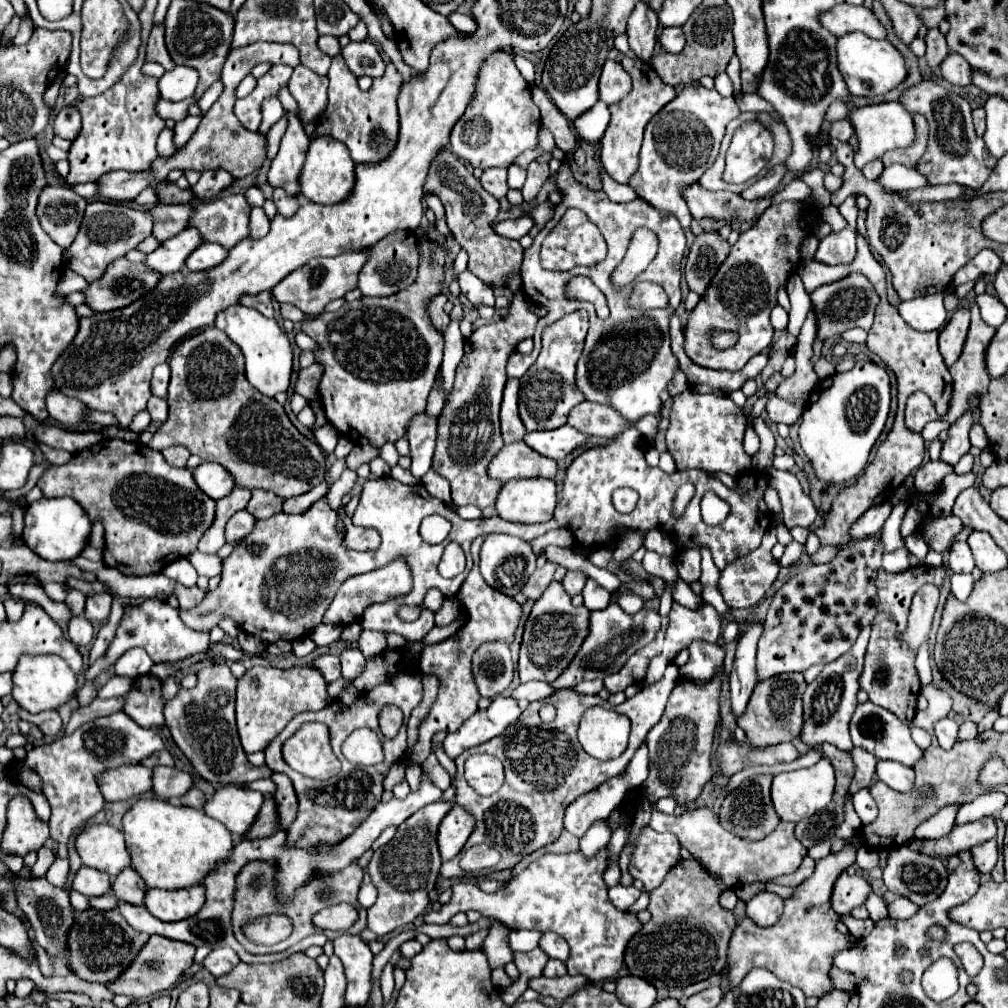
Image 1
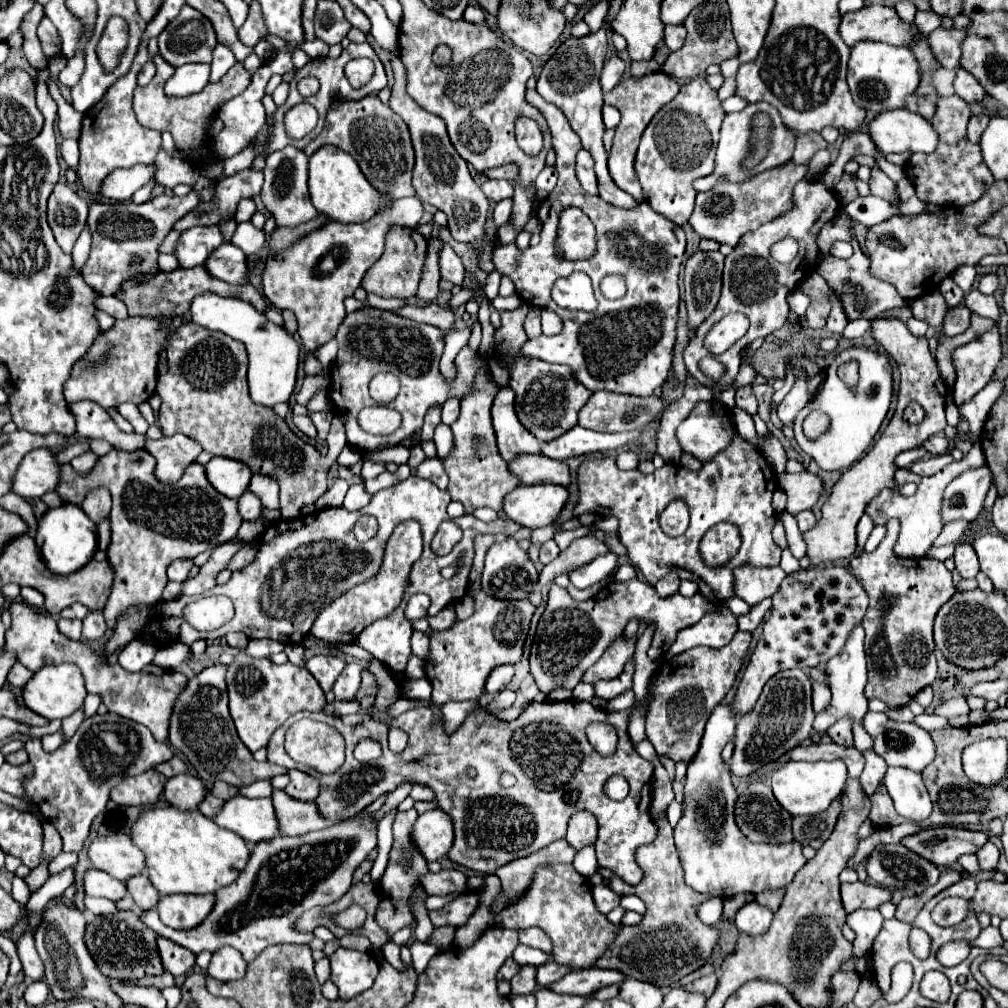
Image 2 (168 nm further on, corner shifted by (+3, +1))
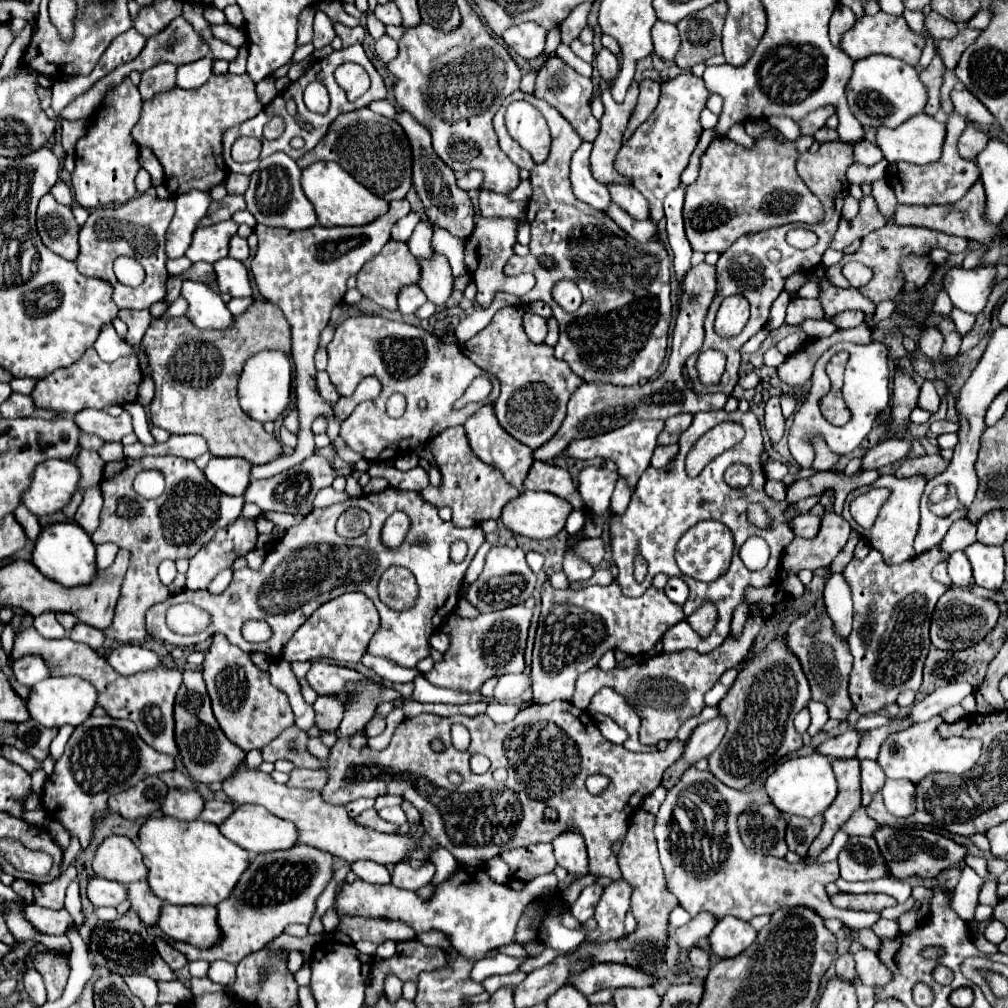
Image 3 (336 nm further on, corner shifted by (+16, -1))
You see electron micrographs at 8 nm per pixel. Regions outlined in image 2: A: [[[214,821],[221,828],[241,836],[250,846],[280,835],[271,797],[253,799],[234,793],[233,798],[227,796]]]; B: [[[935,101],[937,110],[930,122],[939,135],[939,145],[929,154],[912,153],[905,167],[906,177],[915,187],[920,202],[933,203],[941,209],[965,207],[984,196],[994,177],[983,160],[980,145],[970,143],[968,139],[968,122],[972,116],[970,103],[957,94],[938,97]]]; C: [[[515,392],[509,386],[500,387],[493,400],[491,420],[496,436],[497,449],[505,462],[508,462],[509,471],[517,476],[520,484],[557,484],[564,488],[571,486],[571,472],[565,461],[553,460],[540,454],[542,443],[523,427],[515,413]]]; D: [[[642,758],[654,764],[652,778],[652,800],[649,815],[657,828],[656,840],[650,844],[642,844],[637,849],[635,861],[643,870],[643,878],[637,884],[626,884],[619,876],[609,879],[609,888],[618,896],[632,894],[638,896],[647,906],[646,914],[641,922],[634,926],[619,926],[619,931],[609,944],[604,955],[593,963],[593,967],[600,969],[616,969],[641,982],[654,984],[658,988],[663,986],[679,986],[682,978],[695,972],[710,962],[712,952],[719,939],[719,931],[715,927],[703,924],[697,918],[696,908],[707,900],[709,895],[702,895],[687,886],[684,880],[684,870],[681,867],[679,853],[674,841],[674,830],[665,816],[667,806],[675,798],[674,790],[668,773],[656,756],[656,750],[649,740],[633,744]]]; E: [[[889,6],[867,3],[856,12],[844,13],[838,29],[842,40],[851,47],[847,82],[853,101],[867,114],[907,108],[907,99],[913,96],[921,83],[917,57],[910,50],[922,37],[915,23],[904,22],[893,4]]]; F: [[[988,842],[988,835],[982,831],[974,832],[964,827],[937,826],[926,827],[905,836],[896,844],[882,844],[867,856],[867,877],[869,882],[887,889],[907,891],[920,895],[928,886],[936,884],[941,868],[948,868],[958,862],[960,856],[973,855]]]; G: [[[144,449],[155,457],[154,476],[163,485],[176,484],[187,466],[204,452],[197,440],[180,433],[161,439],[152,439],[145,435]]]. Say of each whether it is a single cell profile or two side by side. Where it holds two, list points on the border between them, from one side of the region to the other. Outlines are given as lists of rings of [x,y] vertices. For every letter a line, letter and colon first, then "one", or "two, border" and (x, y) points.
A: one
B: one
C: two, border (539, 453), (521, 453), (508, 462)
D: one
E: two, border (851, 47), (858, 41), (871, 40), (891, 45), (906, 46), (909, 49)
F: two, border (899, 843), (902, 843), (909, 850), (914, 851), (940, 868)
G: one

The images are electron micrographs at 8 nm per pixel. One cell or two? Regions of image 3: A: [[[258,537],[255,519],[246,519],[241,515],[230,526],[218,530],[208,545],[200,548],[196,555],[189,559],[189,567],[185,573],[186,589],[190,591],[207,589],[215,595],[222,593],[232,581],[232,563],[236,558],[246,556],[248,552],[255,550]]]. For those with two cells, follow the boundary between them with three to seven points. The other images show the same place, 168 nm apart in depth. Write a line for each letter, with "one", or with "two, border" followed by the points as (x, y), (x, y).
A: two, border (230, 569), (223, 569), (206, 586), (207, 588)

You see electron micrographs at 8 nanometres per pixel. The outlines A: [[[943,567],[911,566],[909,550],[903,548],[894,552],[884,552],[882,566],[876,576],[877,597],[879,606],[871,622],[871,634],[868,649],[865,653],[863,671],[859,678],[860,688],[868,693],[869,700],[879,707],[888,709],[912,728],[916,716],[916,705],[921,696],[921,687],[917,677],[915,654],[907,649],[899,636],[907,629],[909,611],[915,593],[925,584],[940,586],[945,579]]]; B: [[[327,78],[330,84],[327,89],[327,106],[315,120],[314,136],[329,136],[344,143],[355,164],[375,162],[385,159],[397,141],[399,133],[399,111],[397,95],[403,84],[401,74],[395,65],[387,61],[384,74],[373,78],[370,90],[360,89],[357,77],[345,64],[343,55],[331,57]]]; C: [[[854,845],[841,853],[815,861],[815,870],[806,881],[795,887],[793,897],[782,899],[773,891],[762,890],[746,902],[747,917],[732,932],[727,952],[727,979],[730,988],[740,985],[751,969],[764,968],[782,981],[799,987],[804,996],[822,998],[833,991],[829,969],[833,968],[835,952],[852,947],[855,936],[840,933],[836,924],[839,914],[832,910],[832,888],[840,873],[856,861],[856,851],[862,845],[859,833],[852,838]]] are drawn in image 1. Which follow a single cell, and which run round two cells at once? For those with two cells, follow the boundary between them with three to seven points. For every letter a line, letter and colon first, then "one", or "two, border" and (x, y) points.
A: two, border (911, 567), (901, 572), (887, 572), (881, 568)
B: one
C: two, border (785, 899), (783, 901), (782, 914), (776, 922), (767, 927), (754, 922), (747, 915)

